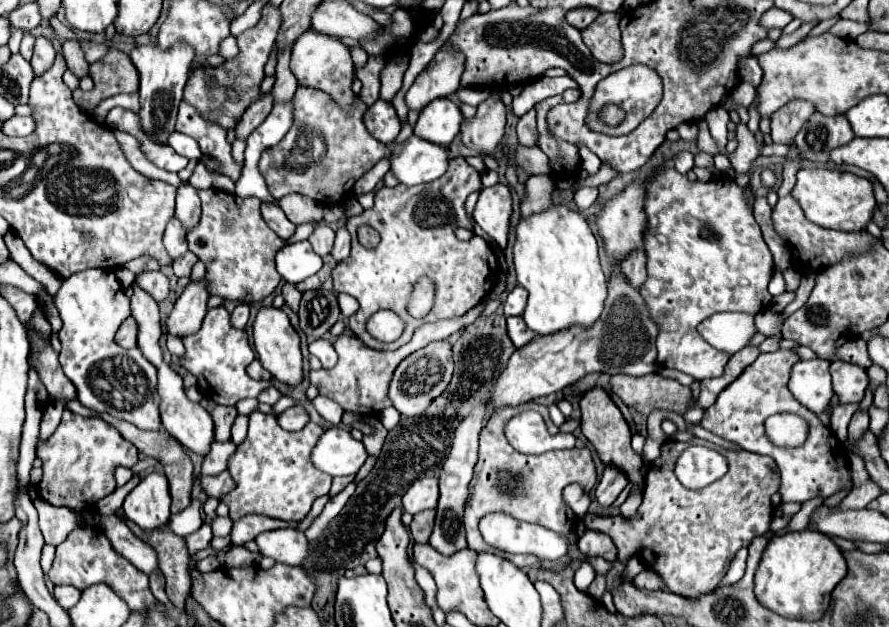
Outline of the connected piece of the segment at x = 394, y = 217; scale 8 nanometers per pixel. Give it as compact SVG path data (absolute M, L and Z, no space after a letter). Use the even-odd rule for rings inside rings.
M454 157L448 161L448 171L444 173L444 177L416 187L382 187L376 191L376 201L372 209L348 219L346 229L352 235L352 251L346 261L340 261L334 267L332 279L336 293L348 293L358 299L360 309L348 319L348 327L368 347L378 351L398 349L410 341L412 333L420 325L464 315L468 309L482 303L486 295L494 289L498 281L498 261L492 247L480 235L472 235L472 239L468 241L460 241L454 235L458 227L474 231L474 221L468 217L464 203L470 193L480 189L480 173L470 167L464 157ZM360 225L370 225L380 233L382 241L376 249L366 249L358 243L356 229ZM420 277L430 277L434 281L436 299L426 317L414 319L410 317L406 303ZM380 309L390 309L406 321L406 329L400 339L392 343L382 343L370 337L370 333L366 331L366 321Z

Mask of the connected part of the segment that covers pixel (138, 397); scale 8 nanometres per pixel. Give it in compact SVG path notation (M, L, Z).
M80 271L64 281L58 295L54 297L54 303L62 317L62 329L58 331L62 351L60 351L60 365L64 369L64 375L74 383L78 401L94 411L110 413L118 419L124 419L138 429L146 431L158 431L162 427L158 405L160 395L156 393L156 367L144 359L138 347L134 349L122 349L114 343L114 333L118 331L120 323L130 315L130 299L120 287L120 281L116 279L114 271Z

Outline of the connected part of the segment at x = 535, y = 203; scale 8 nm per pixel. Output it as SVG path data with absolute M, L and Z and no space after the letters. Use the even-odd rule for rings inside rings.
M536 175L526 181L526 193L522 199L522 217L528 217L532 213L544 211L552 203L552 189L554 181L548 175Z

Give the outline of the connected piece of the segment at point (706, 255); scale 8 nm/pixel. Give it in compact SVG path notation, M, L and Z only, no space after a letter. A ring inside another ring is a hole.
M662 167L662 171L646 183L644 211L648 215L648 227L644 233L648 279L640 287L640 295L644 297L652 319L660 325L660 335L656 339L658 365L678 369L694 379L720 377L730 355L712 349L712 345L700 337L696 327L718 311L742 311L756 315L768 309L773 298L768 291L768 279L772 279L774 273L772 253L764 243L752 209L746 205L744 189L728 179L708 183L688 181L688 177L678 173L674 167Z

